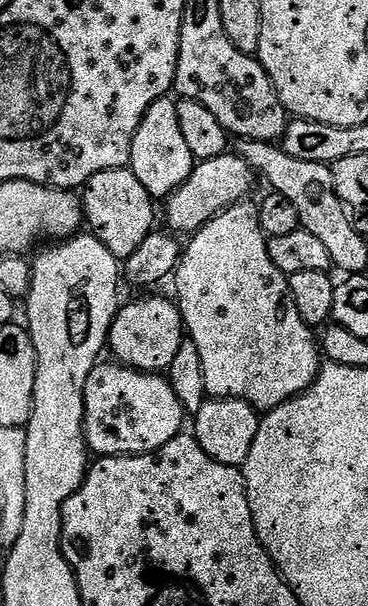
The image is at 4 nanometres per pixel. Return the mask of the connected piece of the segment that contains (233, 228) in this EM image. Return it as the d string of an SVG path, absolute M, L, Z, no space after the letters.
M251 199L238 201L233 207L218 213L208 225L201 226L188 241L191 242L188 245L186 242L179 258L179 268L173 274L176 293L174 296L177 298L179 314L183 316L183 324L189 334L189 340L197 343L197 351L201 355L201 371L205 371L205 391L208 398L232 397L233 399L241 399L245 403L252 405L254 409L266 411L268 409L276 409L281 403L285 403L289 399L296 397L297 394L305 392L319 378L321 345L317 340L316 330L307 325L305 319L301 319L301 315L293 303L291 292L287 286L288 274L281 272L277 267L277 263L273 263L269 248L269 238L264 233L259 222L258 204Z

